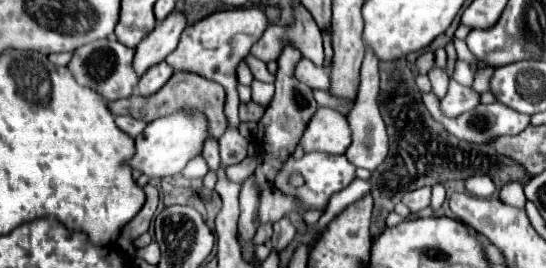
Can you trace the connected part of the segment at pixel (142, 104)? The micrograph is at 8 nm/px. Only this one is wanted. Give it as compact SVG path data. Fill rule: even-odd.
M174 72L172 78L166 82L164 88L160 88L156 94L152 96L130 96L130 98L122 98L122 100L114 100L108 102L108 110L116 116L116 114L124 114L124 116L132 116L144 122L152 122L158 116L168 116L174 110L184 110L184 108L196 108L200 112L204 112L208 116L210 122L210 136L212 138L220 138L224 134L224 130L228 128L228 120L224 116L224 88L212 80L204 80L198 74L190 74L190 72Z

